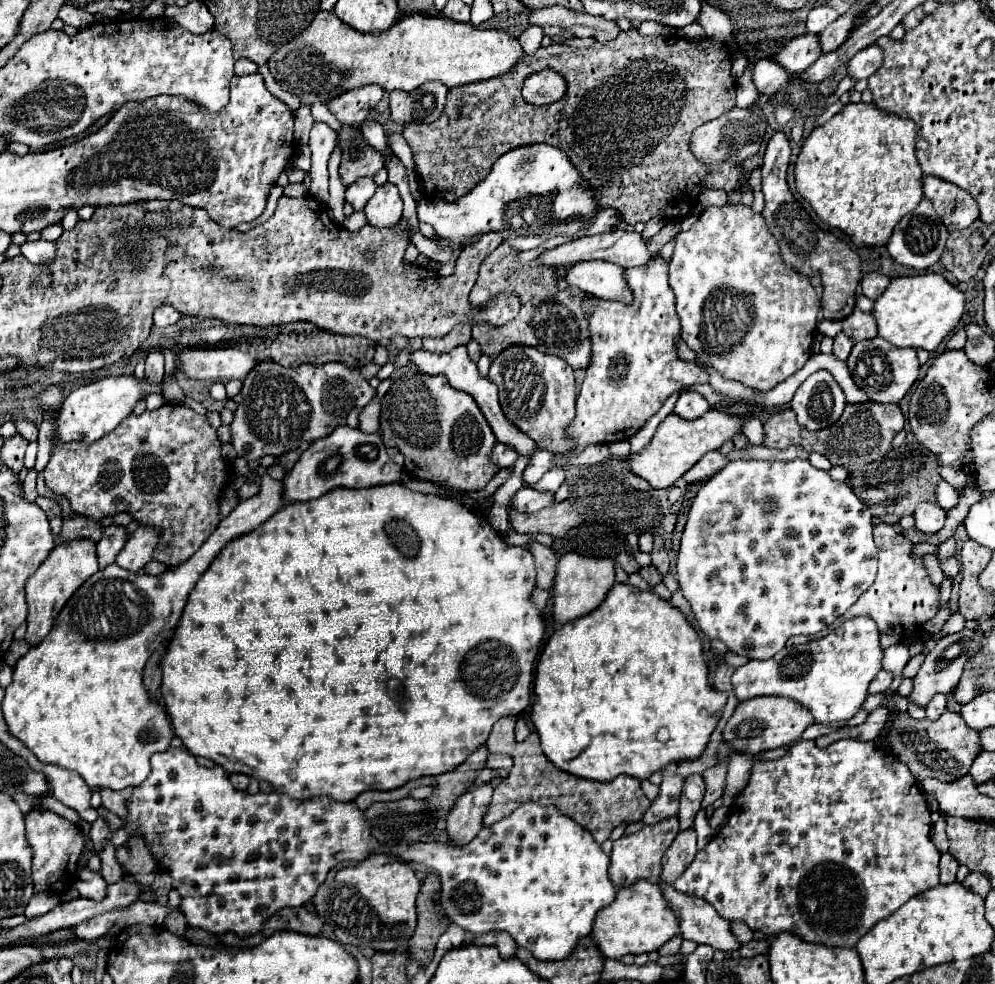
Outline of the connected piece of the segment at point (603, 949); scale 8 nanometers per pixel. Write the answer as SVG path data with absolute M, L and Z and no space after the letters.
M635 880L629 886L619 886L615 900L597 914L591 930L591 938L595 940L599 952L615 960L625 954L659 950L675 934L679 934L677 916L669 904L663 902L659 886L649 880Z

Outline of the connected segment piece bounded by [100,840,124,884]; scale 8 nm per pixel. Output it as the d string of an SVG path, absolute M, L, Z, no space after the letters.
M108 840L105 850L100 854L100 859L102 863L101 875L107 884L113 884L121 880L124 873L121 866L115 858L115 847Z

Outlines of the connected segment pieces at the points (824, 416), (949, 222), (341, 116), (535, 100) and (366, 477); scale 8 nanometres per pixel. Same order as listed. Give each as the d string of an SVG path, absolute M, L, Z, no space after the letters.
M817 370L795 392L791 408L807 430L821 430L839 420L845 408L845 396L831 372Z
M923 176L923 192L933 202L935 212L949 232L965 230L979 218L979 208L973 196L961 188L955 188L955 184L935 180L935 176Z
M367 86L367 88L355 88L351 92L345 92L343 96L337 96L327 106L331 114L343 122L343 124L361 124L371 110L381 102L385 90L379 86Z
M551 68L533 72L523 82L523 100L537 106L561 100L565 92L567 92L567 80Z
M339 426L329 436L315 440L297 460L289 476L285 478L285 502L305 502L323 496L325 492L347 486L347 488L365 488L377 484L399 482L403 468L397 466L389 456L387 448L379 434L365 434L359 428Z

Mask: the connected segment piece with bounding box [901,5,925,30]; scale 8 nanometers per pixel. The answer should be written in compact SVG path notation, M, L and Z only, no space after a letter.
M919 5L901 20L901 24L905 26L905 30L911 30L911 28L915 28L915 24L919 24L923 20L923 16L925 16L925 12L923 12L923 8Z

